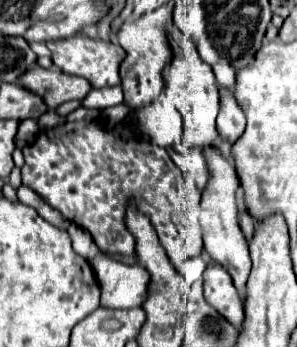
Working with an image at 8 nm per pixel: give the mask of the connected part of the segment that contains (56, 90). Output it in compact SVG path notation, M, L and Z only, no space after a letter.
M34 66L22 76L22 86L42 96L50 110L56 110L60 104L70 100L84 100L92 90L92 84L86 78L64 74L62 70L46 70Z

